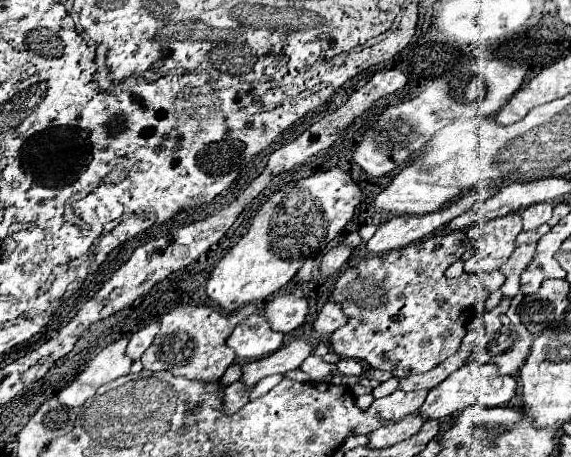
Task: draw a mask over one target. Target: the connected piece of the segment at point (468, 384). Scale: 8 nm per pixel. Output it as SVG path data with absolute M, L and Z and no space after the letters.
M467 363L461 369L457 369L455 373L451 373L443 383L439 383L437 387L433 387L425 399L425 403L419 409L421 417L427 419L439 419L439 417L447 417L453 415L465 407L471 405L483 405L483 407L499 407L511 401L511 397L515 395L517 383L511 375L499 375L495 365L489 363Z

